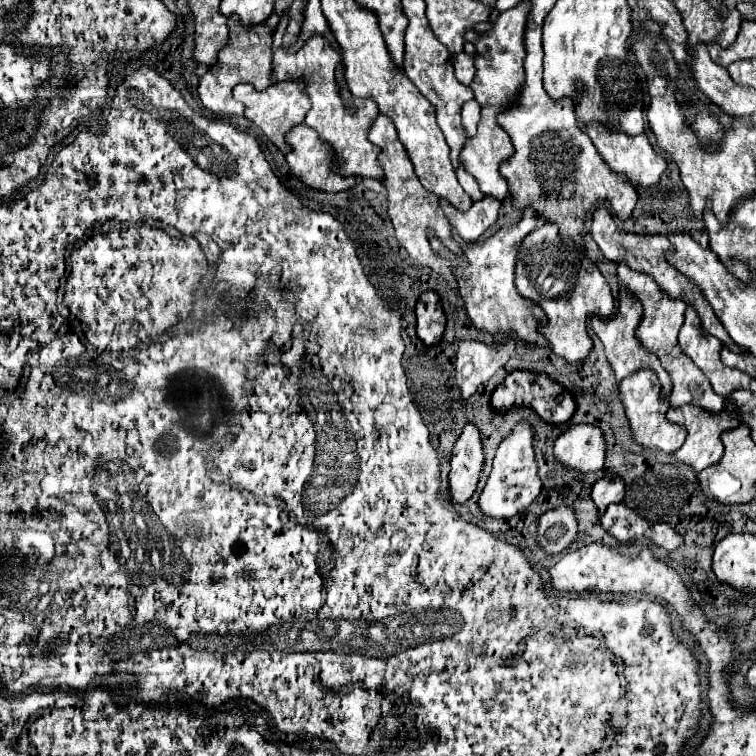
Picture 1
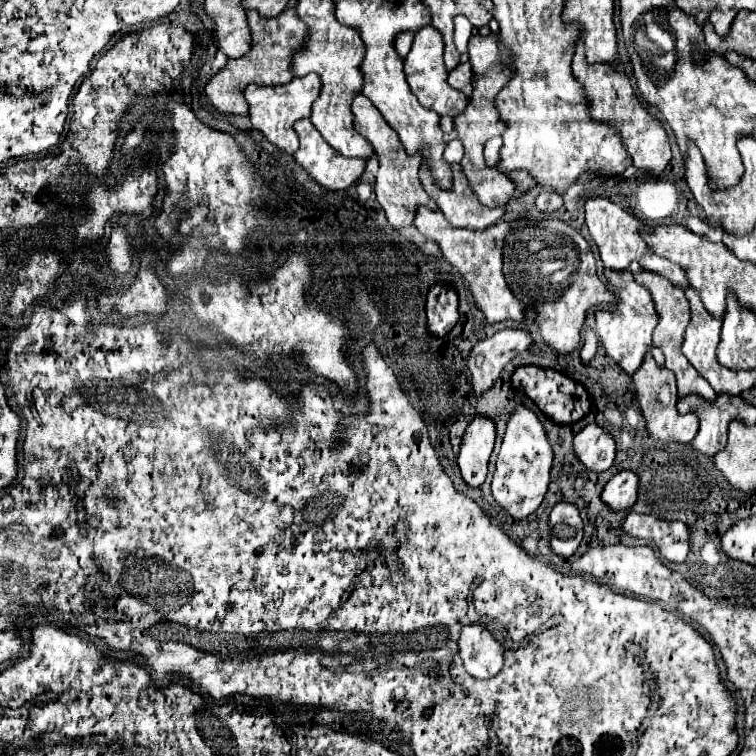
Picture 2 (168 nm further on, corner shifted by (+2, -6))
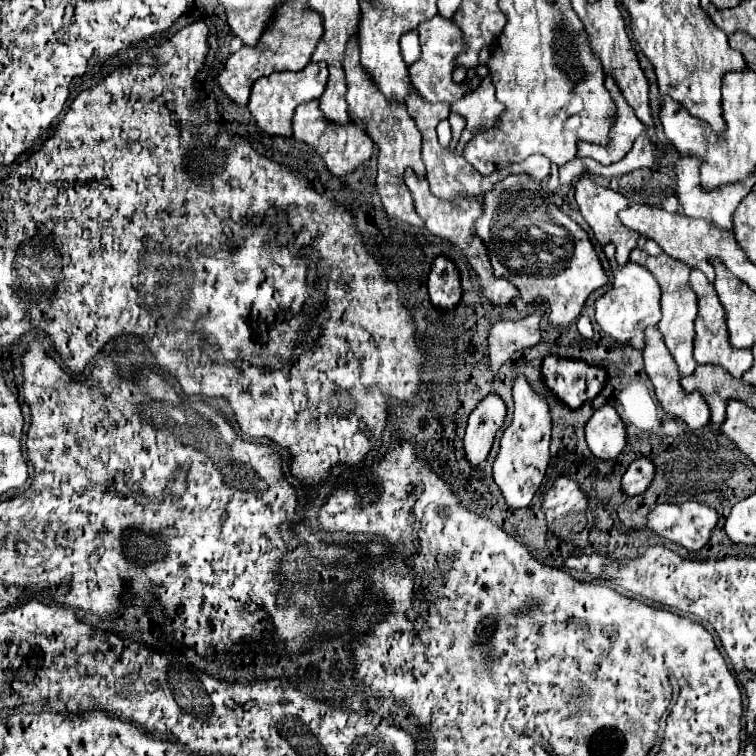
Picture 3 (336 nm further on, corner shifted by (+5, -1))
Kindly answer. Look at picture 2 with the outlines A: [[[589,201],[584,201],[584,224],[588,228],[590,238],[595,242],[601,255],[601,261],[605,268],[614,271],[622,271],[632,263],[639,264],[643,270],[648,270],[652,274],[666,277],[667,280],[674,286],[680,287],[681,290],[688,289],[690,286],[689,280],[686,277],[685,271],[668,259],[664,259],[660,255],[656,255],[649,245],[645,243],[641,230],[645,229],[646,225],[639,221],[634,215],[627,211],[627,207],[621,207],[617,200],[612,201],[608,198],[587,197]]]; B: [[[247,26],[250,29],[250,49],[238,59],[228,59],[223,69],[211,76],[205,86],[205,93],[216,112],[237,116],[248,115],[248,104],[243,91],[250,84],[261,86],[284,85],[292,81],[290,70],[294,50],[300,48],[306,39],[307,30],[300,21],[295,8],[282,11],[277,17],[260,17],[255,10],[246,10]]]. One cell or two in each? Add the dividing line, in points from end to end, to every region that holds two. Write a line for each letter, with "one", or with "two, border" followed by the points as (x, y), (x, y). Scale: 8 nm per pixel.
A: one
B: one

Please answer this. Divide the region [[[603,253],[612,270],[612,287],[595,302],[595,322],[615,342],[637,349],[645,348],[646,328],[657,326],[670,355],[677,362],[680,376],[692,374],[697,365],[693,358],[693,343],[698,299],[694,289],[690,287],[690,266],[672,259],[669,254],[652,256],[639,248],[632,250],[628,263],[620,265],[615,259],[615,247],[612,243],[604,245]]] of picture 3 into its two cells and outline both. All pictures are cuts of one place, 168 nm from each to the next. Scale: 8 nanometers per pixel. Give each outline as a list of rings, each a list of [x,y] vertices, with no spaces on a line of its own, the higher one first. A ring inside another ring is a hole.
[[[605,244],[603,253],[611,268],[611,288],[604,292],[595,302],[594,319],[605,335],[610,335],[615,342],[629,345],[637,349],[645,348],[645,331],[648,326],[657,326],[660,318],[661,287],[648,268],[632,261],[624,265],[615,259],[615,247]]]
[[[634,248],[630,253],[629,261],[648,268],[654,275],[661,287],[660,313],[661,318],[657,324],[660,333],[663,335],[664,343],[670,355],[677,362],[680,376],[688,376],[696,369],[697,362],[693,358],[693,343],[695,338],[695,320],[698,314],[698,299],[694,289],[690,287],[689,275],[691,268],[680,260],[672,259],[669,254],[652,256]]]

